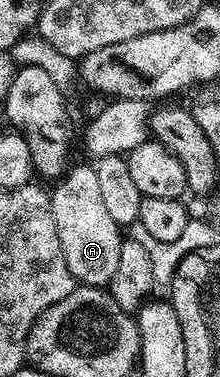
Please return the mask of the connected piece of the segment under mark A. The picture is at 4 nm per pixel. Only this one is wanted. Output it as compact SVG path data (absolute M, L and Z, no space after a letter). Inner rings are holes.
M89 164L76 165L71 169L72 166L50 189L54 227L58 227L58 243L62 243L62 255L66 255L66 267L70 267L70 275L80 285L104 287L118 267L122 229L106 212L95 168Z

